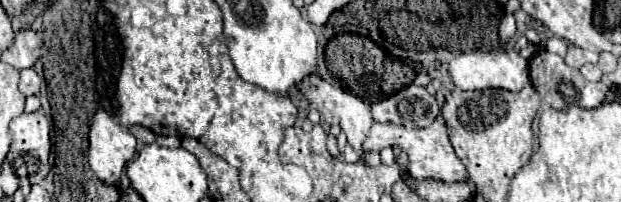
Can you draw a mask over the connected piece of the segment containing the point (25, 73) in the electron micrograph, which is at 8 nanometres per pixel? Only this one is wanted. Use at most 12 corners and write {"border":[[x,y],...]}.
{"border":[[33,68],[21,70],[19,90],[39,94],[39,76]]}

